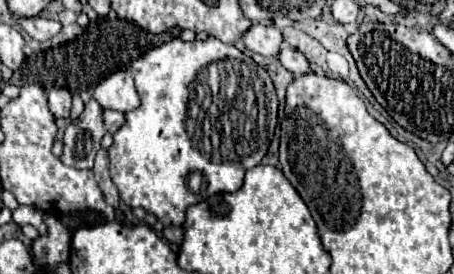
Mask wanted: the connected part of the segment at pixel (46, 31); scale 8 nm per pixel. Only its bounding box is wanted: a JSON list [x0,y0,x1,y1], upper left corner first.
[18,17,62,41]

